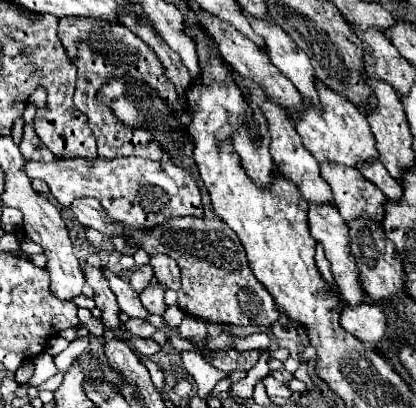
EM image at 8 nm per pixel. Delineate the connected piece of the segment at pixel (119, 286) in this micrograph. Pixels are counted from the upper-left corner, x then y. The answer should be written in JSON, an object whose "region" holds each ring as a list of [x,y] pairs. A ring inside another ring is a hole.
{"region":[[[112,274],[110,276],[110,288],[114,288],[114,294],[118,298],[118,304],[120,304],[122,312],[126,312],[132,318],[142,318],[142,320],[146,320],[150,316],[148,310],[140,304],[140,298],[134,296],[134,290],[130,288],[128,282],[124,282],[122,278]]]}

